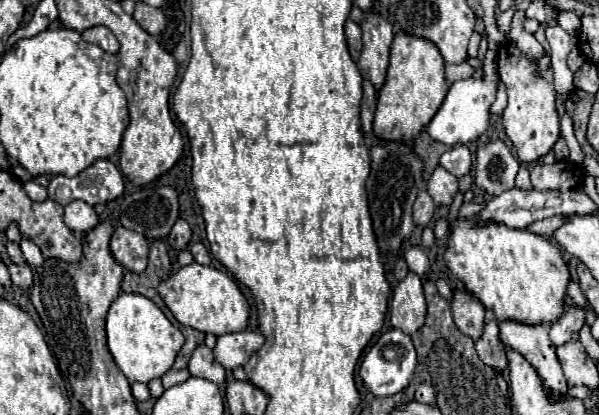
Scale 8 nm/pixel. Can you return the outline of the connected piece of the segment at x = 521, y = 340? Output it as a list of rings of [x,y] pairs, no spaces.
[[[500,321],[500,341],[518,351],[540,375],[544,389],[552,399],[560,399],[568,391],[562,367],[556,359],[556,347],[548,339],[544,325],[526,325],[518,321]]]

